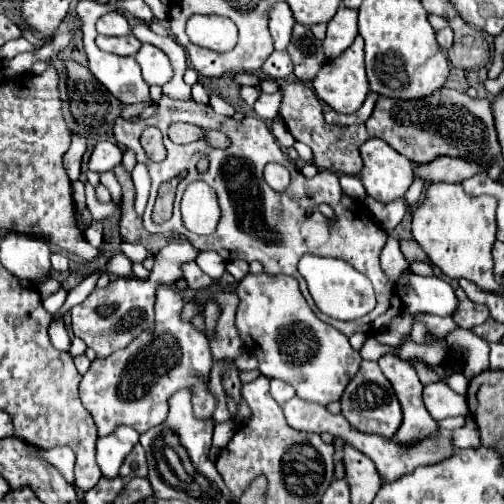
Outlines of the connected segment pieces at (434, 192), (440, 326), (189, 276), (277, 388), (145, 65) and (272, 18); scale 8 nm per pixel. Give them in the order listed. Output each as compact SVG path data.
M431 184L427 200L413 214L413 238L429 260L449 278L467 278L485 292L503 294L493 274L491 248L495 244L495 210L493 196L467 196L461 184Z
M420 314L414 316L415 320L422 321L428 331L433 335L437 336L438 339L444 339L444 337L458 328L452 317L439 317L432 314Z
M195 262L183 266L183 276L185 276L189 288L193 288L193 290L207 290L207 288L211 288L211 286L217 284L211 276L203 274L203 270Z
M275 378L270 380L270 393L278 404L285 404L287 400L291 400L291 396L295 396L295 388Z
M143 44L141 50L137 52L135 60L141 66L143 80L151 86L153 84L163 86L173 78L173 68L171 68L167 56L159 48L155 48L153 44Z
M277 2L269 8L269 30L275 40L275 50L285 50L291 42L291 30L293 30L295 18L287 2Z

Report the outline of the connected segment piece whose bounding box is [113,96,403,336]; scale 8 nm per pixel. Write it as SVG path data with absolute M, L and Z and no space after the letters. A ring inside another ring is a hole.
M163 96L157 104L157 116L151 118L151 120L145 120L145 122L127 122L127 120L119 120L115 122L115 138L117 142L123 146L123 148L131 148L135 150L137 154L137 160L145 162L149 166L149 174L151 174L151 196L149 196L149 202L147 202L147 208L145 208L145 214L143 214L143 224L149 232L181 232L181 234L187 234L191 244L195 244L197 250L213 250L217 252L225 262L229 260L235 260L235 258L241 258L241 260L247 260L247 262L253 262L253 260L259 260L263 266L265 266L265 272L267 274L289 274L293 278L299 280L301 284L301 292L303 296L309 294L307 290L307 284L305 280L299 276L297 272L297 262L301 258L301 254L319 254L319 256L331 256L331 258L341 258L345 260L347 264L351 264L355 270L359 270L361 274L365 274L373 288L375 288L375 294L377 294L377 306L367 314L363 316L363 324L361 322L339 322L335 318L329 318L325 316L323 312L319 312L319 308L315 308L313 312L327 324L331 324L333 328L337 328L339 332L343 332L345 336L351 336L353 332L365 332L369 336L375 336L377 332L381 332L381 328L387 328L389 322L401 314L401 300L395 292L395 286L385 278L385 274L381 272L381 266L379 266L379 254L381 254L381 248L385 246L385 240L387 240L387 234L375 224L375 220L371 220L371 212L367 212L367 208L359 202L355 202L353 198L349 198L341 186L339 186L339 176L335 172L329 172L329 170L319 170L313 178L305 178L293 162L289 162L289 158L283 154L283 150L279 148L277 140L273 138L271 130L267 128L267 124L255 116L247 116L243 122L237 122L233 118L225 118L223 120L211 110L209 104L197 104L193 100L189 102L179 102L179 100L171 100L167 96ZM173 122L189 122L189 124L195 124L203 130L223 130L223 134L227 134L229 138L229 146L227 150L215 150L211 148L205 140L199 140L199 142L193 142L193 144L185 144L185 146L179 146L179 144L173 144L167 136L167 128L173 124ZM145 126L157 126L161 132L163 132L163 144L167 148L167 158L163 162L153 162L153 160L145 160L145 152L139 144L139 136L143 132ZM201 156L209 156L211 164L209 164L209 170L205 174L199 174L195 164ZM269 162L277 162L277 164L283 164L289 172L291 172L291 186L289 190L285 192L275 192L263 178L263 168L265 164ZM181 172L187 172L187 176L179 182L179 188L177 188L177 198L175 198L175 212L173 212L173 218L167 222L167 224L153 224L151 220L151 210L153 210L153 194L155 190L169 178L173 176L179 176ZM195 180L205 180L217 194L217 200L219 200L219 208L221 208L221 220L217 224L217 232L211 234L211 236L197 236L197 234L191 234L183 222L181 222L181 216L179 216L179 196L183 194L183 190L187 188L189 182L195 182ZM317 204L329 204L333 210L335 210L335 224L333 224L333 232L329 230L329 236L327 240L319 242L317 248L315 248L315 242L309 240L307 232L305 232L305 224L309 220L309 214L307 210L317 206Z

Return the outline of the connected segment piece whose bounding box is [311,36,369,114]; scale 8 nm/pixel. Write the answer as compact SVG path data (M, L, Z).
M357 36L355 42L341 56L337 56L335 60L329 60L317 72L317 76L311 80L311 88L335 112L353 114L355 110L359 110L363 100L365 100L365 96L367 96L367 92L369 92L369 84L367 84L367 76L365 76L365 66L363 66L363 38Z

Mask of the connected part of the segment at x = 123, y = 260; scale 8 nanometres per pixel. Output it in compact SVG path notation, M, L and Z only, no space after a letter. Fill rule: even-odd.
M117 254L109 260L106 270L117 276L131 276L131 260L124 254Z

